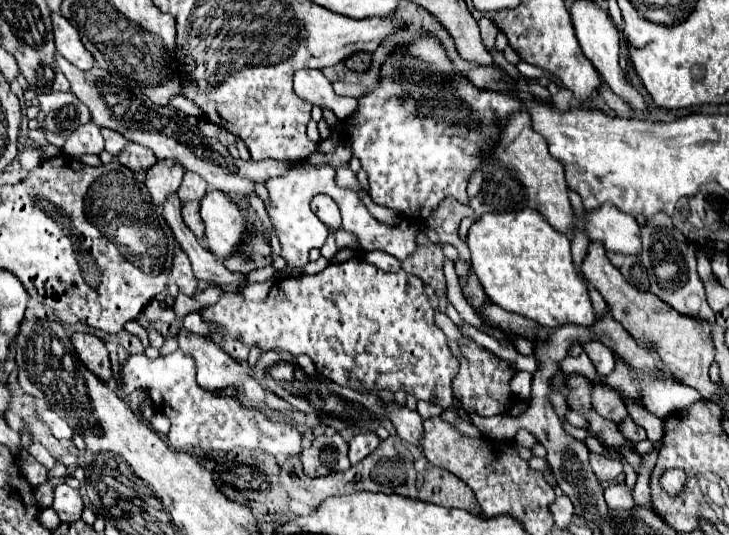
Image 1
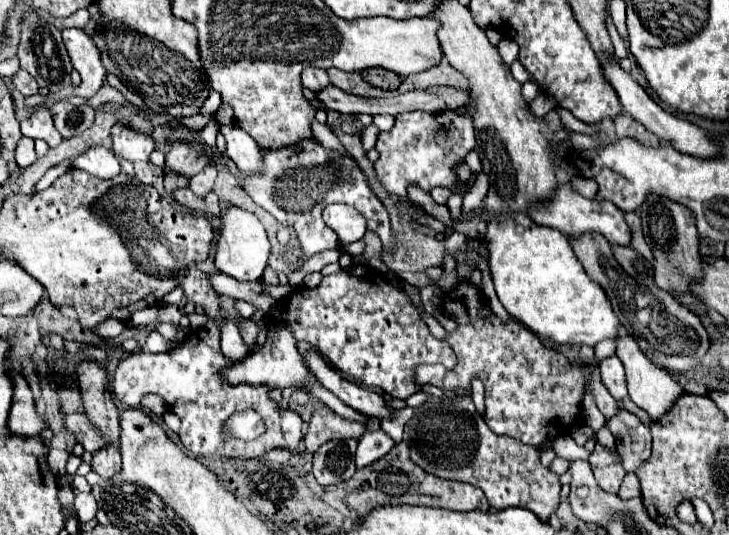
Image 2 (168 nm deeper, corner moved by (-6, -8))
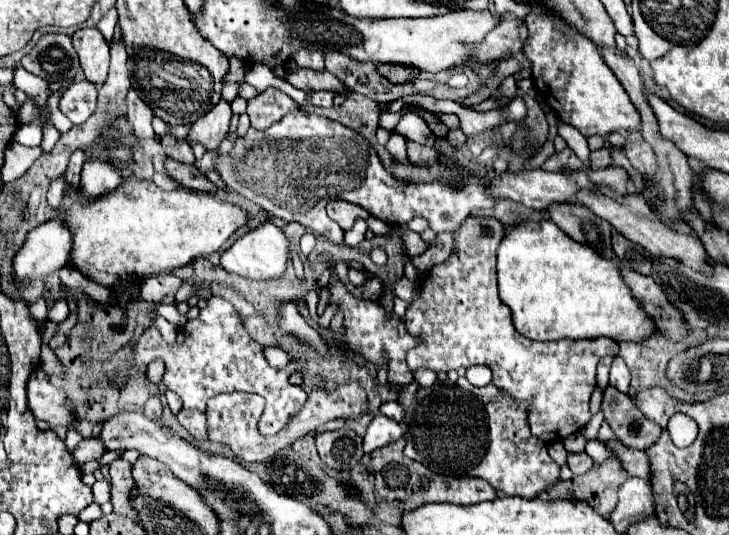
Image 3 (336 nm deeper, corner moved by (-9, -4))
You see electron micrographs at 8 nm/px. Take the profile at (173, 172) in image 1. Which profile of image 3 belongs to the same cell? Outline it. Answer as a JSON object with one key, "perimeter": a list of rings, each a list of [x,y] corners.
{"perimeter":[[[221,99],[205,117],[201,117],[197,123],[191,125],[191,135],[187,141],[193,145],[195,141],[201,141],[207,151],[217,151],[221,139],[229,131],[231,121],[231,103]]]}

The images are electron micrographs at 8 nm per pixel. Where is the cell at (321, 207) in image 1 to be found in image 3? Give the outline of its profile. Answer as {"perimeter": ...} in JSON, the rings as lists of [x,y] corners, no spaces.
{"perimeter":[[[329,201],[327,203],[327,215],[341,227],[341,229],[351,229],[353,223],[357,219],[367,219],[369,213],[359,207],[359,205],[353,205],[353,203],[345,203],[345,201]]]}

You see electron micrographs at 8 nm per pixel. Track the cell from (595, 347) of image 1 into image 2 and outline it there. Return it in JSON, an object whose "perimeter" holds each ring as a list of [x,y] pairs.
{"perimeter":[[[616,355],[608,357],[608,359],[604,359],[600,363],[600,373],[602,373],[602,383],[606,385],[606,389],[610,391],[612,397],[616,397],[620,401],[620,399],[624,399],[628,395],[626,371],[624,371],[622,361]]]}

